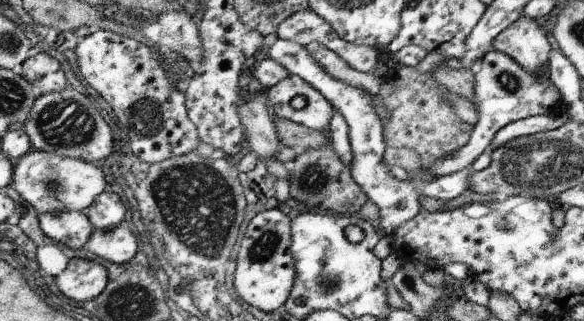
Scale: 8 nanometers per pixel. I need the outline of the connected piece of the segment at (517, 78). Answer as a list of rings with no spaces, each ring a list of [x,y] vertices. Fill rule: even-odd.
[[[494,49],[486,52],[475,69],[475,99],[478,121],[474,125],[470,139],[456,153],[437,159],[430,167],[429,173],[436,178],[447,176],[464,168],[471,168],[479,155],[489,151],[495,133],[506,124],[523,120],[527,117],[554,114],[567,110],[560,90],[549,78],[549,61],[541,74],[527,72],[515,59]]]

